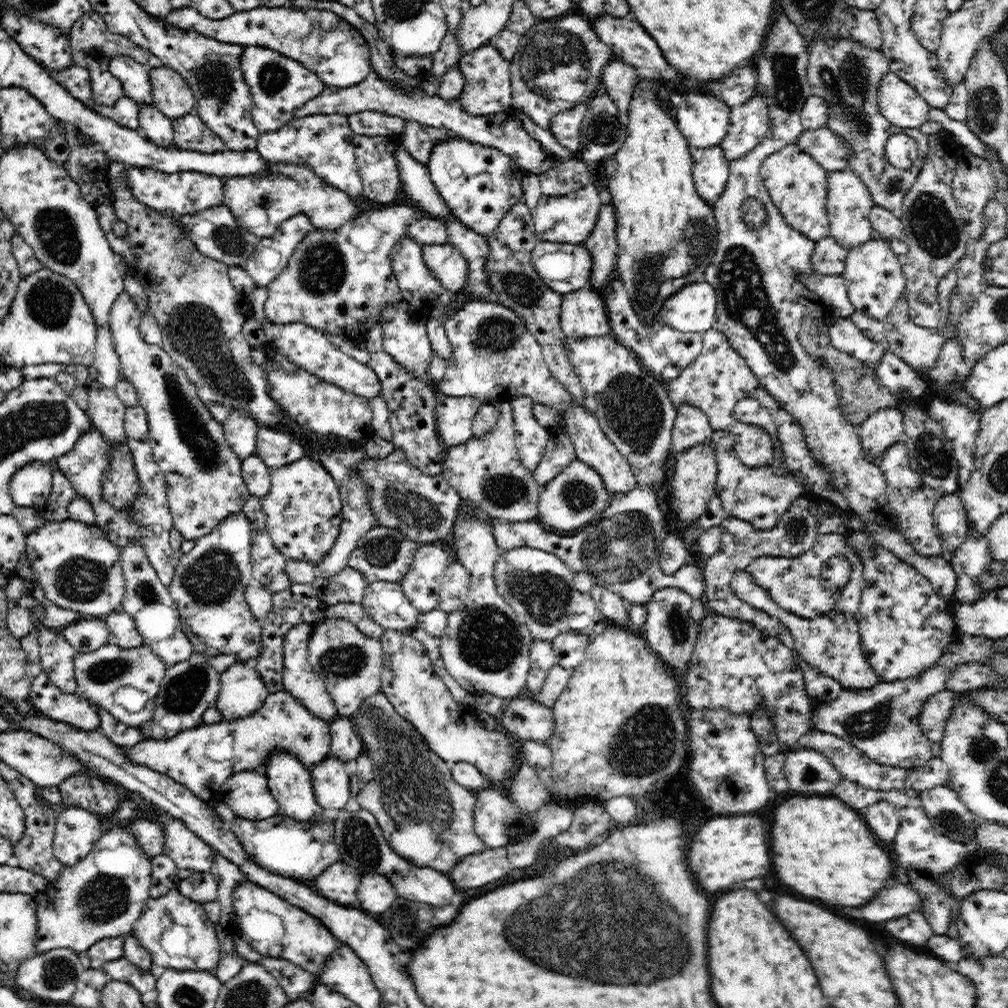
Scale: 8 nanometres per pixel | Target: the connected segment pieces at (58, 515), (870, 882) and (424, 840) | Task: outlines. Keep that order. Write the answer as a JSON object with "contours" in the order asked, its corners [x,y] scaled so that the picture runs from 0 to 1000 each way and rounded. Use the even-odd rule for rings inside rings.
{"contours":[[[[55,464],[52,473],[52,486],[44,502],[40,504],[41,511],[47,517],[61,517],[68,514],[67,501],[75,492],[75,485],[65,474],[65,471]]],[[[796,788],[796,790],[788,790],[788,792],[780,794],[778,798],[774,798],[770,802],[770,806],[768,806],[768,812],[766,812],[766,845],[768,845],[768,863],[772,865],[772,871],[778,877],[782,877],[784,881],[788,881],[790,885],[794,885],[796,889],[812,891],[813,895],[819,895],[819,897],[827,897],[827,899],[855,899],[855,897],[863,895],[873,885],[873,881],[877,881],[877,875],[883,871],[885,855],[888,852],[883,851],[881,845],[871,837],[871,833],[867,831],[867,827],[863,825],[863,821],[859,819],[859,815],[853,810],[855,809],[852,805],[842,801],[838,796],[827,790],[804,791]]],[[[378,684],[361,692],[355,707],[347,713],[371,761],[370,773],[353,789],[358,802],[374,812],[391,846],[410,858],[444,867],[456,853],[470,847],[471,788],[449,773],[446,759],[429,746],[416,725],[393,707]]]]}

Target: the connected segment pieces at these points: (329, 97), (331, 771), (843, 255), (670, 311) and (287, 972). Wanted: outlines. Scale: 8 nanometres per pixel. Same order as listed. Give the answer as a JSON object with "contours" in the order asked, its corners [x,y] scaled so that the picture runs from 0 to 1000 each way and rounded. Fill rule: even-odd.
{"contours":[[[[368,69],[365,75],[345,87],[336,85],[321,86],[321,91],[313,94],[307,101],[304,101],[299,107],[296,107],[289,113],[290,117],[302,117],[312,115],[312,113],[339,113],[345,116],[348,113],[355,113],[361,110],[370,110],[379,113],[385,113],[389,116],[397,116],[402,121],[411,120],[415,124],[427,128],[440,126],[448,132],[452,132],[456,138],[462,138],[465,141],[479,143],[480,146],[490,146],[497,149],[499,153],[506,156],[510,163],[520,167],[524,172],[532,174],[540,173],[554,165],[556,160],[552,160],[548,154],[544,154],[538,147],[537,141],[526,136],[518,127],[517,120],[511,117],[511,111],[506,108],[502,111],[488,113],[488,115],[470,115],[459,108],[455,99],[439,99],[433,92],[431,94],[422,93],[419,89],[402,89],[399,84],[389,86],[381,78],[373,74],[373,70]]],[[[327,748],[308,763],[311,787],[320,803],[338,805],[348,789],[347,769],[341,762],[341,755]]],[[[825,235],[809,240],[806,252],[806,267],[816,273],[834,273],[838,268],[842,246]]],[[[700,278],[669,290],[653,310],[654,317],[678,330],[699,330],[710,319],[710,289]]],[[[263,948],[258,952],[262,960],[278,975],[289,992],[302,990],[313,977],[314,969],[282,950]]]]}

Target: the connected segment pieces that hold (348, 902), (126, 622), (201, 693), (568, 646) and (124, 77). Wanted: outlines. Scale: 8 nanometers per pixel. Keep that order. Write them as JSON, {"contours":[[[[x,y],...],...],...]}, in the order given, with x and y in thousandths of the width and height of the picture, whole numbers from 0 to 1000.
{"contours":[[[[337,853],[309,874],[317,889],[341,899],[353,899],[354,883],[360,867]]],[[[118,605],[105,610],[102,615],[108,625],[108,639],[119,641],[125,645],[143,640],[143,635],[137,628],[133,613],[129,612],[129,609]]],[[[192,647],[183,657],[166,662],[158,681],[157,690],[153,693],[152,712],[145,721],[140,722],[146,732],[167,734],[178,726],[194,722],[200,718],[200,708],[213,700],[219,684],[219,668],[201,658],[202,652],[204,650]]],[[[570,626],[556,629],[548,636],[553,658],[560,663],[570,664],[580,654],[586,634],[586,630]]],[[[115,56],[107,63],[109,71],[119,79],[123,94],[141,104],[152,104],[148,67],[126,56]]]]}

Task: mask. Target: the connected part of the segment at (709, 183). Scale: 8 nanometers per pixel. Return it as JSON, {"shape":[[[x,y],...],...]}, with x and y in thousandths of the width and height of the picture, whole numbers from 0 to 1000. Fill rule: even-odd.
{"shape":[[[715,144],[692,147],[687,154],[687,173],[690,190],[696,198],[708,204],[723,177],[723,162]]]}

